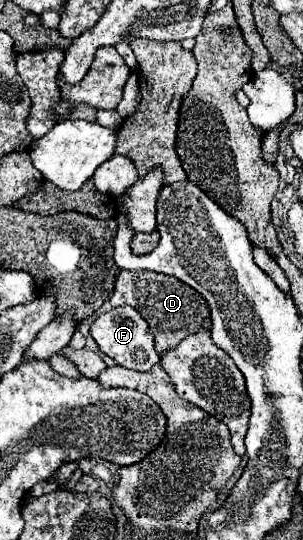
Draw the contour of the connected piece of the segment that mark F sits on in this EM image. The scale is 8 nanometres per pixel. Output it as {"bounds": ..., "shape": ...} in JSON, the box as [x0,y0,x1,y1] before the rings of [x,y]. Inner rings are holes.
{"bounds":[90,306,160,370],"shape":[[[132,306],[112,308],[110,312],[104,312],[102,316],[98,316],[90,326],[90,336],[94,338],[98,348],[106,356],[110,356],[118,366],[132,368],[132,370],[152,370],[152,366],[160,362],[160,356],[154,350],[154,336],[148,330],[146,320]]]}

